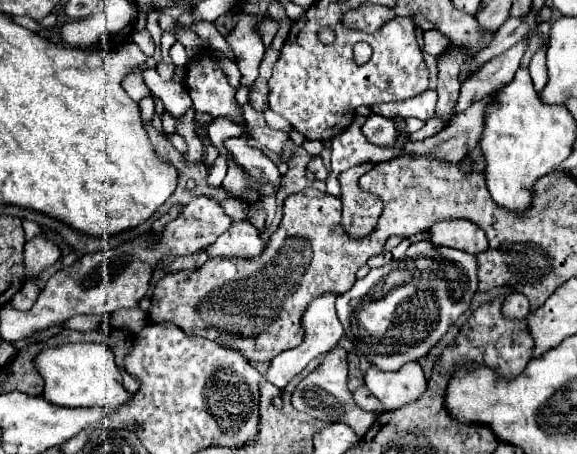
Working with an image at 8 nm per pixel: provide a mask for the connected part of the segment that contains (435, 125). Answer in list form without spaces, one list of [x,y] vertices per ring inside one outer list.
[[[438,116],[436,118],[430,118],[430,120],[426,120],[426,124],[418,130],[418,132],[414,132],[414,134],[410,134],[410,140],[422,140],[422,138],[428,138],[428,136],[434,136],[436,132],[440,132],[442,128],[444,128],[444,120],[438,120]]]

